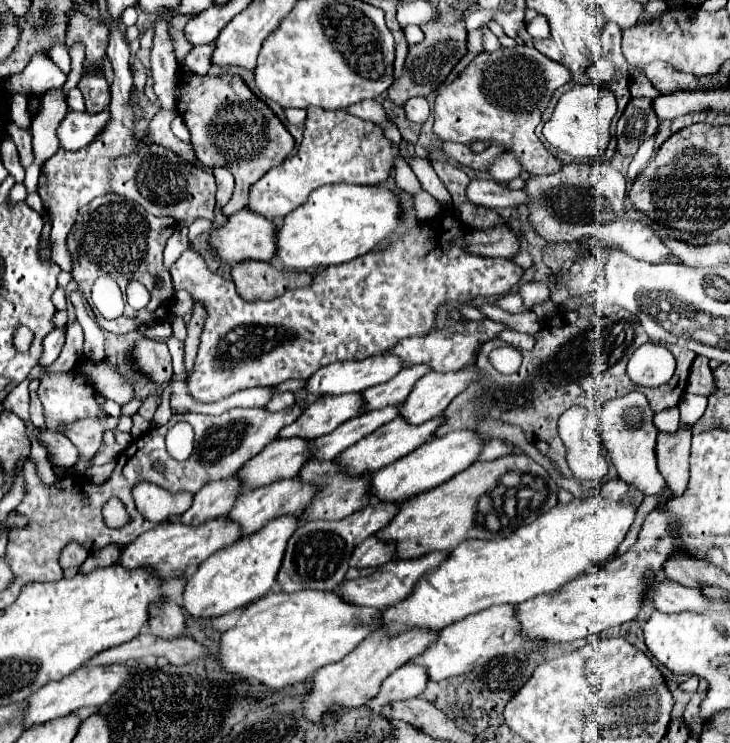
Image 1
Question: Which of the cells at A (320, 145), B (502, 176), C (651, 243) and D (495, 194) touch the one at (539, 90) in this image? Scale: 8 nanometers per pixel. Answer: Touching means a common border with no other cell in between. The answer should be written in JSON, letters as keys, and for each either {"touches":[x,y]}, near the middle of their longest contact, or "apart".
{"A":"apart","B":{"touches":[518,158]},"C":{"touches":[549,174]},"D":"apart"}

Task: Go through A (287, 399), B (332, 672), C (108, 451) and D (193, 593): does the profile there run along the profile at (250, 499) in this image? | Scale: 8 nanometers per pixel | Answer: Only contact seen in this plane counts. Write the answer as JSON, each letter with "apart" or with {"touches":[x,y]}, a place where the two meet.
{"A":"apart","B":"apart","C":"apart","D":{"touches":[268,522]}}

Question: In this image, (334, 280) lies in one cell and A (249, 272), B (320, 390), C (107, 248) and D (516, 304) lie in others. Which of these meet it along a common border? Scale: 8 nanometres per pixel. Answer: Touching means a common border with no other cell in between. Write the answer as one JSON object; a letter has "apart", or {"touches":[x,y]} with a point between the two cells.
{"A":{"touches":[273,298]},"B":{"touches":[345,361]},"C":{"touches":[171,280]},"D":{"touches":[506,293]}}

